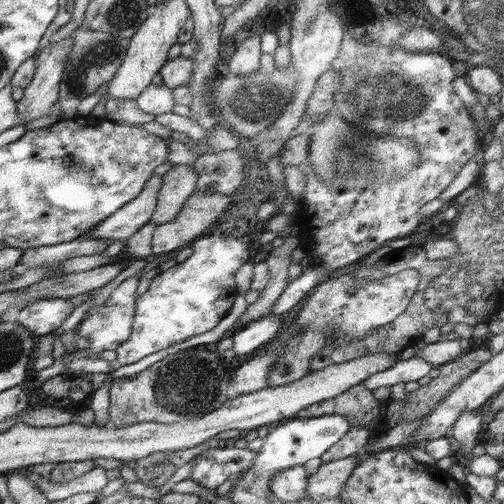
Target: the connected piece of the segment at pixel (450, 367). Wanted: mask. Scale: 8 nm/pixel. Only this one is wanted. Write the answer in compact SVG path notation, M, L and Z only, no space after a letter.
M475 351L472 354L462 354L456 360L446 363L439 367L440 374L433 378L426 385L419 385L416 390L409 392L404 400L377 400L373 396L373 391L364 386L363 383L356 384L352 388L346 389L342 394L338 394L332 399L327 399L318 404L312 404L300 410L294 418L312 418L317 416L338 414L347 417L351 426L364 426L370 430L372 437L386 435L386 432L394 428L400 422L414 422L414 420L422 419L430 413L442 400L446 397L461 380L470 376L474 370L480 368L480 365L488 362L492 358L490 351Z

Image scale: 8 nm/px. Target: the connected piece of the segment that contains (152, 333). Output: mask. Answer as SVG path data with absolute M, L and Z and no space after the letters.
M204 236L191 244L194 254L185 262L159 272L136 304L135 332L116 348L120 364L134 364L144 356L212 330L228 314L228 300L236 296L235 275L250 260L248 246L232 236Z

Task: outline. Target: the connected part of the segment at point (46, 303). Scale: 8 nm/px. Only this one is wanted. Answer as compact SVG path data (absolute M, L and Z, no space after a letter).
M45 298L24 307L16 324L22 324L34 336L53 333L68 318L74 305L66 298Z

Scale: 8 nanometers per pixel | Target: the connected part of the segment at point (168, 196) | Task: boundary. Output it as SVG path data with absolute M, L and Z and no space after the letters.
M176 165L163 176L158 202L150 218L157 225L174 220L188 198L197 190L197 173L192 166Z

